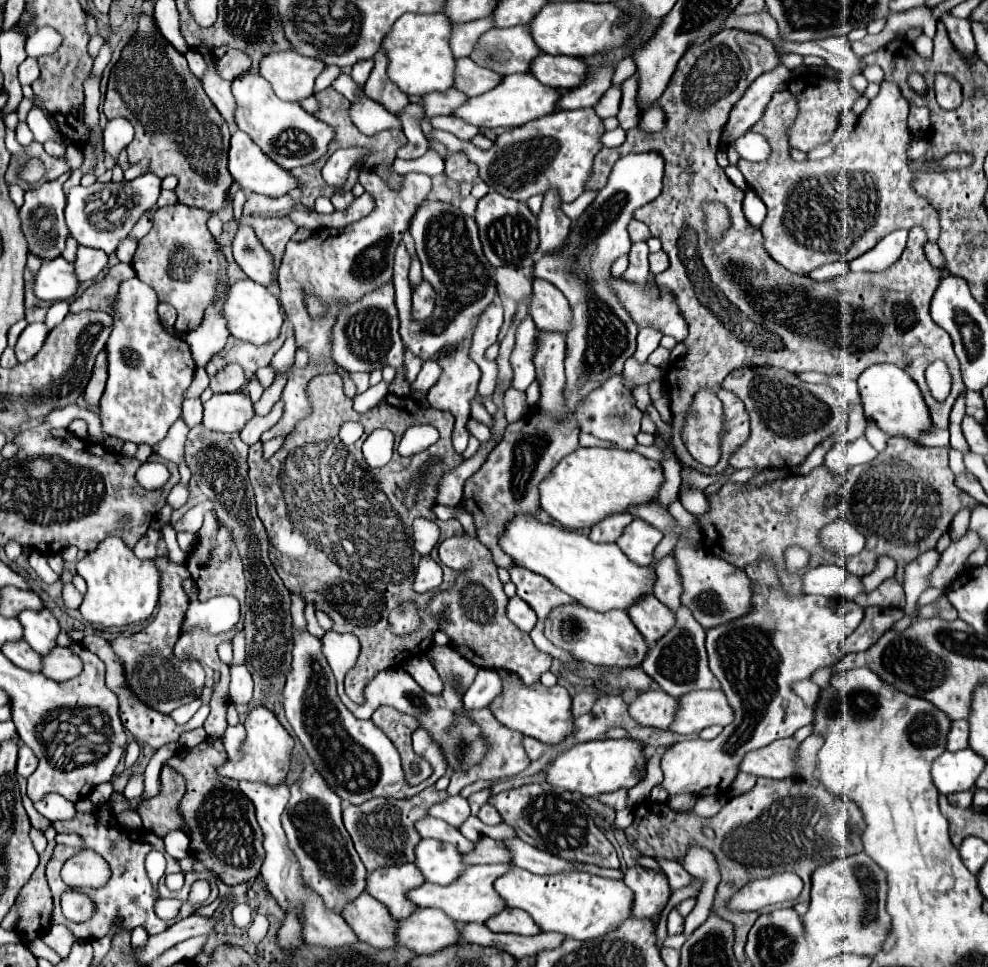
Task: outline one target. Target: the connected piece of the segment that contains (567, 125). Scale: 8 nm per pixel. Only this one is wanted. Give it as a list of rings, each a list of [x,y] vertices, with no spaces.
[[[593,109],[559,111],[509,129],[497,137],[489,151],[481,151],[471,141],[461,141],[447,131],[433,129],[433,137],[441,141],[451,153],[455,153],[457,147],[463,147],[465,155],[479,167],[479,177],[493,191],[517,201],[527,201],[531,195],[545,193],[549,187],[555,187],[563,203],[571,203],[583,193],[583,183],[591,175],[593,157],[601,149],[601,135],[601,119]]]

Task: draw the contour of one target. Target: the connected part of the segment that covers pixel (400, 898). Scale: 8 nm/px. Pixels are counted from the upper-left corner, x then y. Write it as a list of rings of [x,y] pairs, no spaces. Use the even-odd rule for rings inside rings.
[[[413,863],[381,867],[365,877],[365,891],[383,903],[395,919],[403,919],[403,915],[411,915],[415,905],[405,899],[405,891],[411,887],[419,887],[423,883],[421,871]]]

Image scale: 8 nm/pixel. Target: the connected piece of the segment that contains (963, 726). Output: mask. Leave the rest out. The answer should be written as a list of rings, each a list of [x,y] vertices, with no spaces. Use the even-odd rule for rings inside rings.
[[[961,719],[961,721],[953,721],[951,723],[951,729],[947,733],[947,751],[959,751],[959,749],[965,749],[967,747],[967,721]]]

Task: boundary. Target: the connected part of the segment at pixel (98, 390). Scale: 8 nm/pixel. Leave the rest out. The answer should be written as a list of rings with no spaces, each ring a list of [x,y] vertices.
[[[101,351],[101,353],[97,355],[91,381],[89,381],[89,385],[87,385],[85,393],[83,393],[85,403],[87,403],[89,407],[99,407],[99,399],[101,399],[101,395],[103,395],[105,381],[107,381],[107,359],[105,359],[105,351]]]

